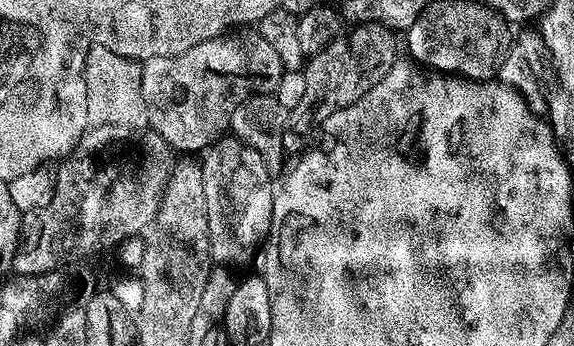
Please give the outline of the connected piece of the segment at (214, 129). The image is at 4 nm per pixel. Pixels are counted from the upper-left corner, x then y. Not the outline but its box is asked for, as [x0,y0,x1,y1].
[141,35,282,155]

